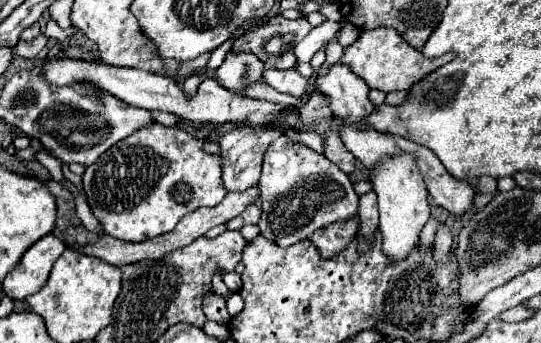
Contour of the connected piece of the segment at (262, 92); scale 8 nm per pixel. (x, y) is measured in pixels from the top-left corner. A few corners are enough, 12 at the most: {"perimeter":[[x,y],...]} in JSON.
{"perimeter":[[266,83],[248,85],[244,95],[297,107],[303,106],[309,98],[294,98],[278,92]]}

